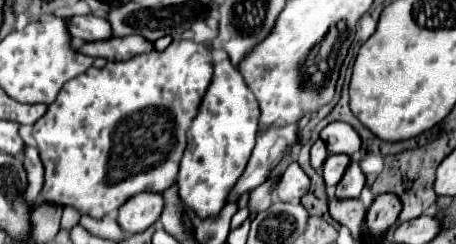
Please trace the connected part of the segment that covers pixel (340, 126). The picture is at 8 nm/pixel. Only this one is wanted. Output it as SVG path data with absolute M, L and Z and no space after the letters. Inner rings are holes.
M331 122L321 130L321 140L327 146L329 154L355 154L361 148L357 132L347 122Z

